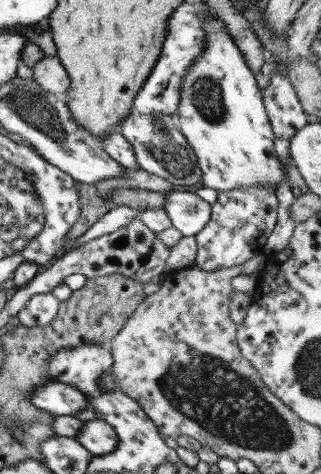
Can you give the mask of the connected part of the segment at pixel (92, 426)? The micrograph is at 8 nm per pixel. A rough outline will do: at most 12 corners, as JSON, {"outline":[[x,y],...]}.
{"outline":[[105,421],[83,423],[74,440],[91,456],[113,451],[118,439]]}

